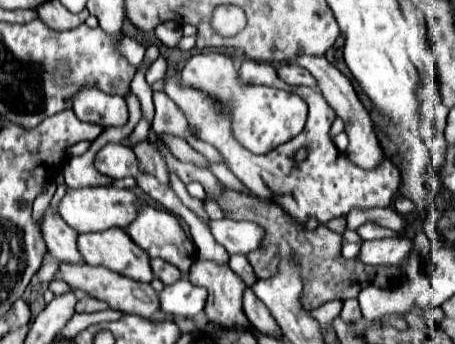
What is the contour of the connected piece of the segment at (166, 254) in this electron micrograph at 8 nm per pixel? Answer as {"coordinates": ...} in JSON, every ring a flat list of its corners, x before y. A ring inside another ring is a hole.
{"coordinates":[[137,202,137,218,125,228,125,232,129,234,129,238,133,242,137,242,151,258,163,258,169,264,177,266,183,274,189,270,189,264,195,258,195,246,189,240,189,236,185,234,185,230,181,228,179,220,165,210,157,210,145,202]]}

